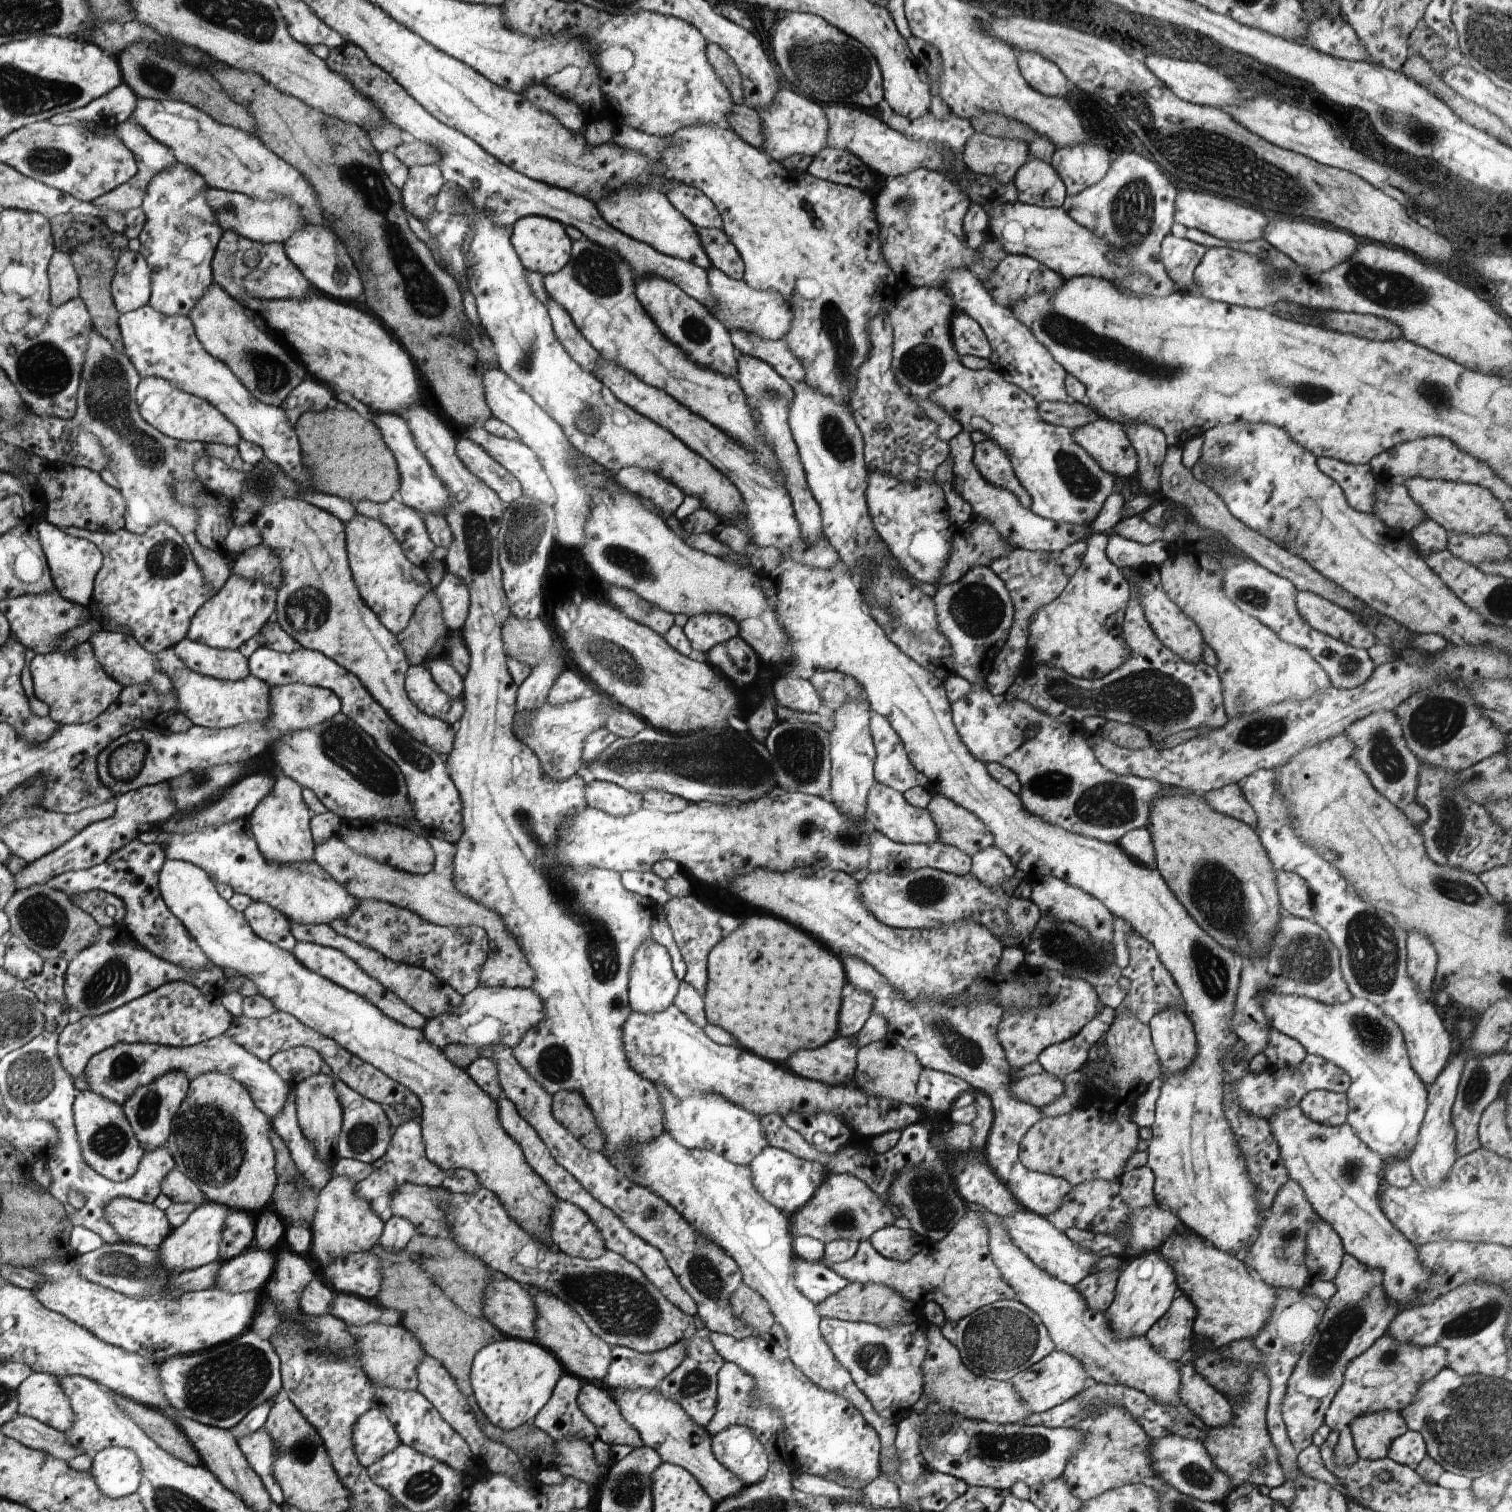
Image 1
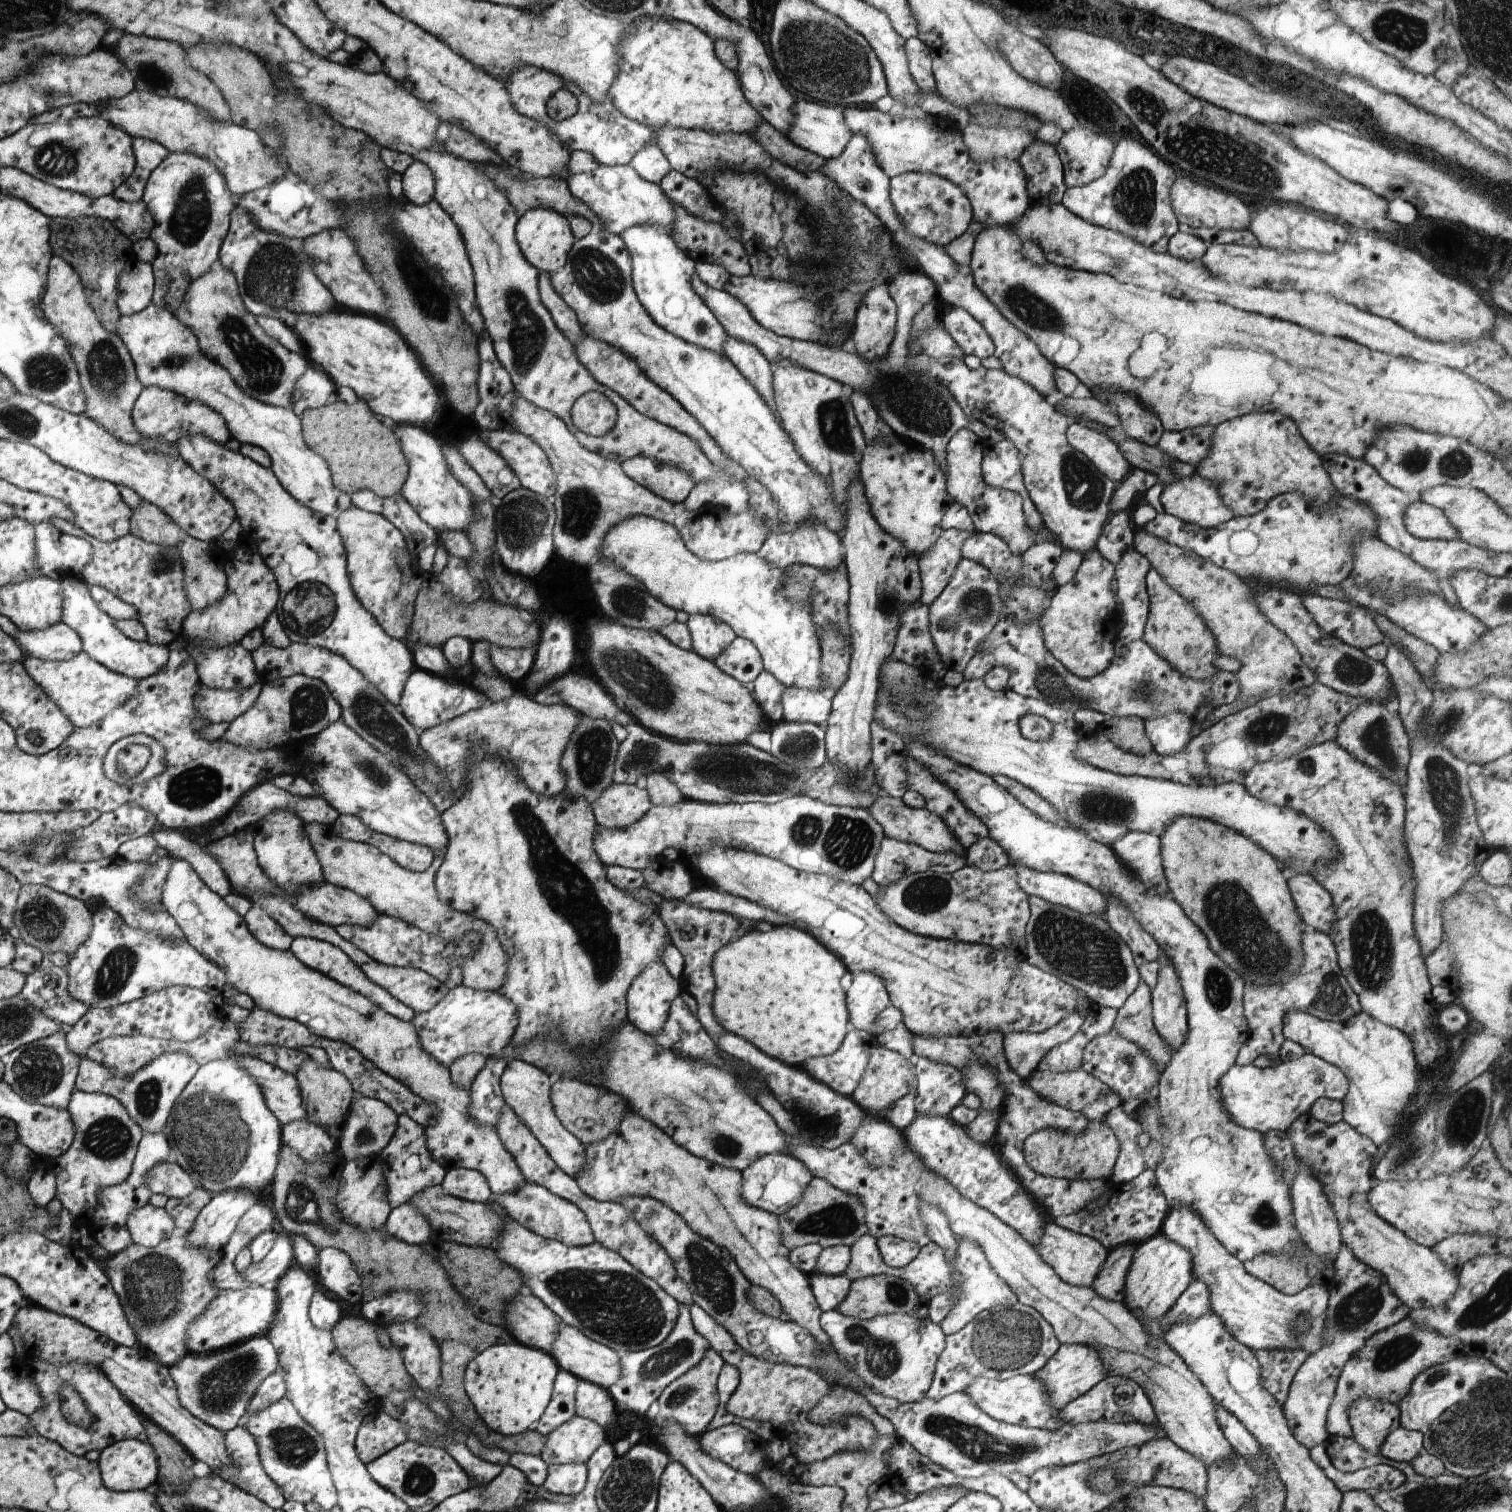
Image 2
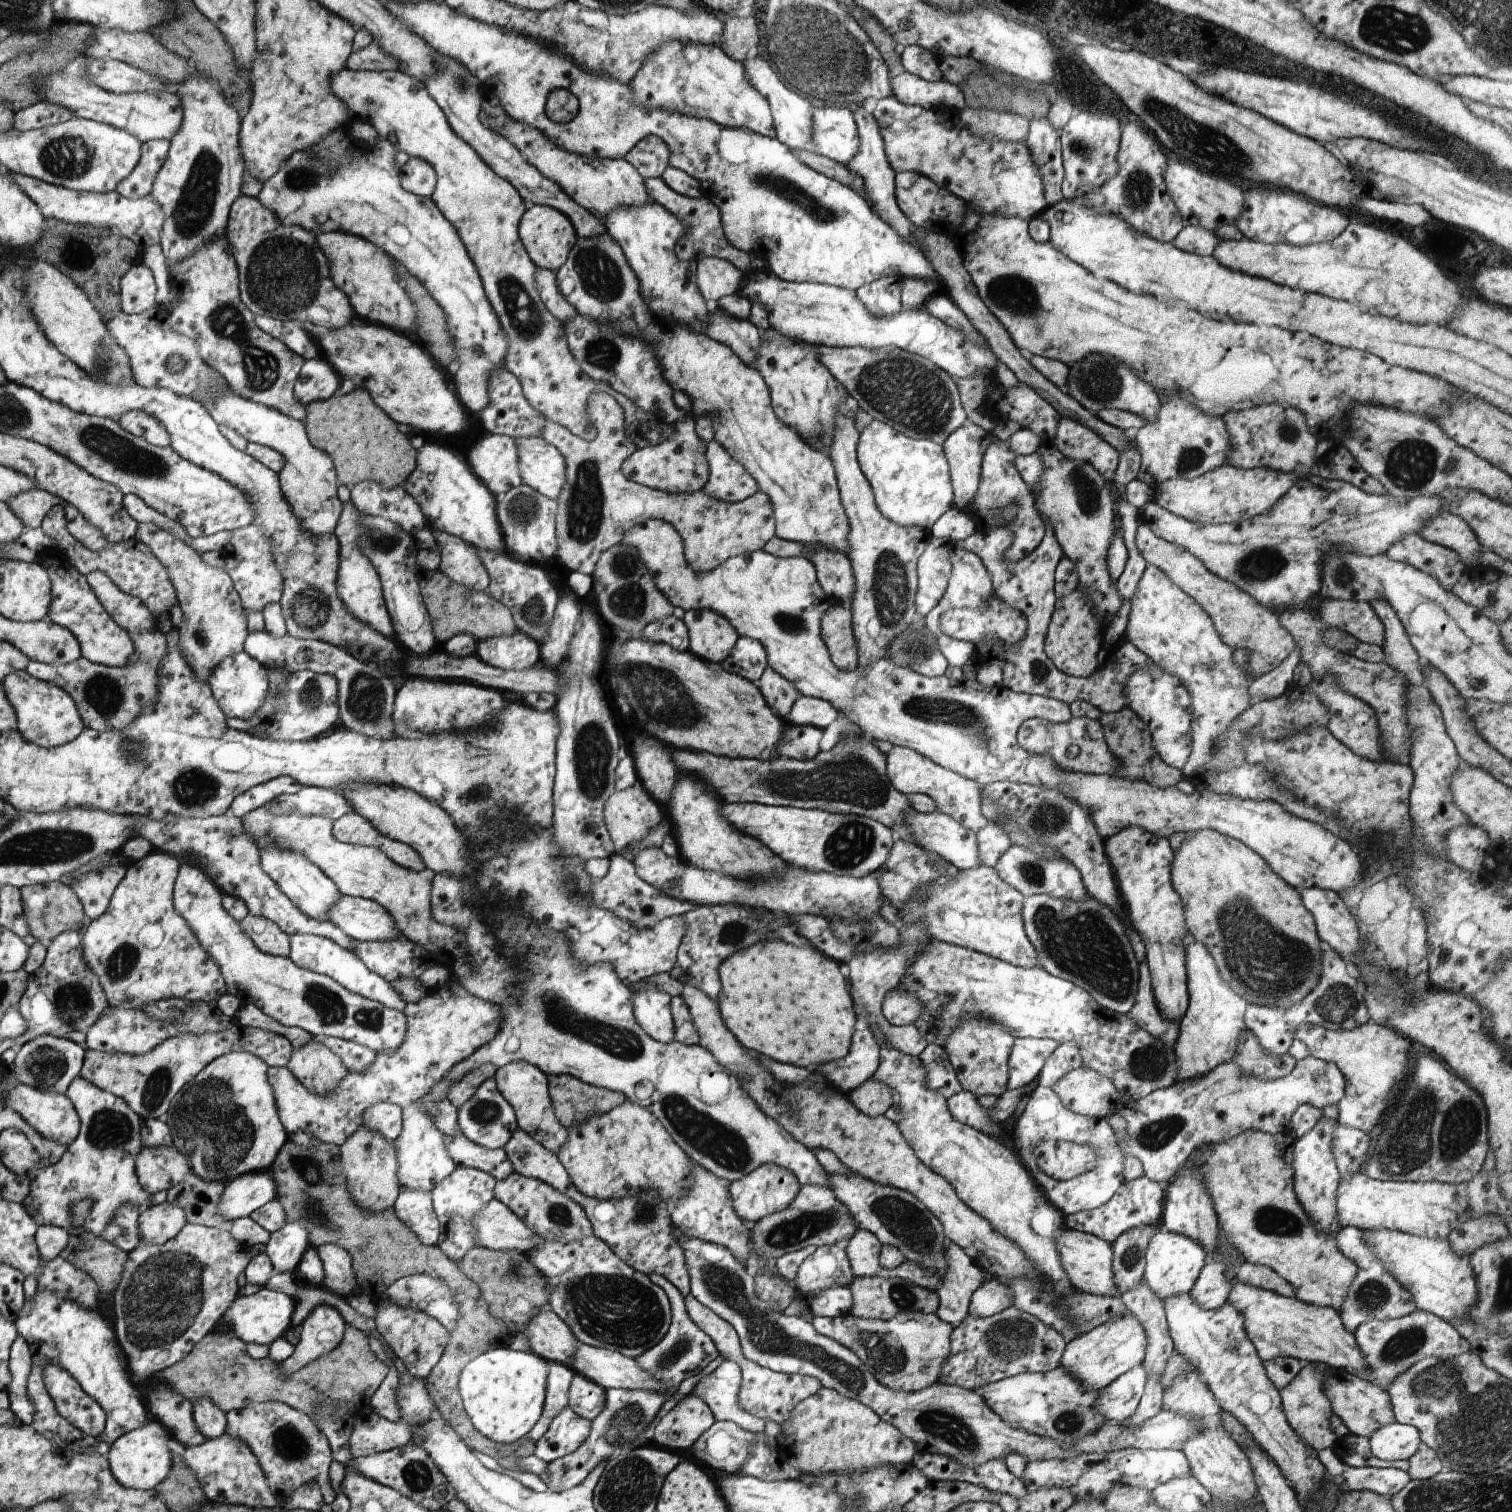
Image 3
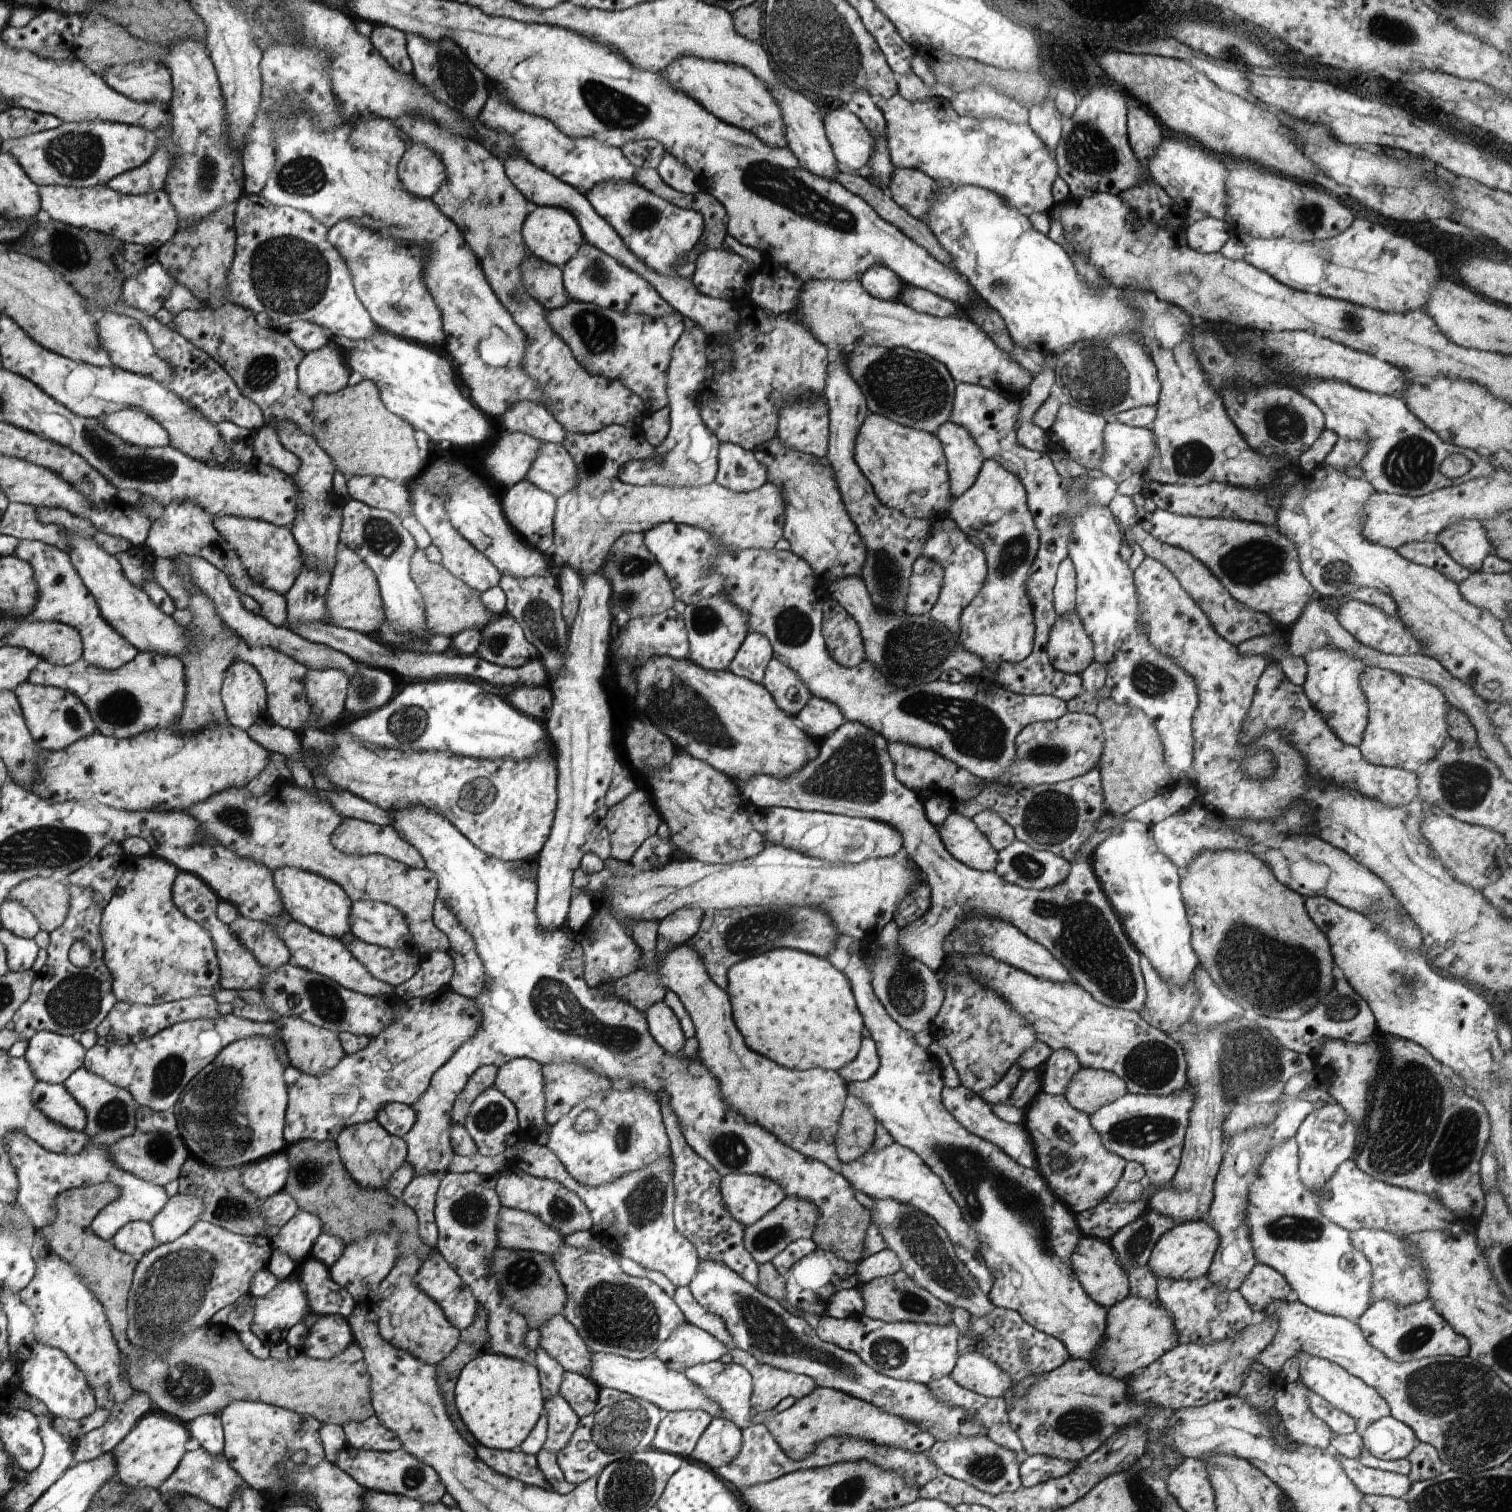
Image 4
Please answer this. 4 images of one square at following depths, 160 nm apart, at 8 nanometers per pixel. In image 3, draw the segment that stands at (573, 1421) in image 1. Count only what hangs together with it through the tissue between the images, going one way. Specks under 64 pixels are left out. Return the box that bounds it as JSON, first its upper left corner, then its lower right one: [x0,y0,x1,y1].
[527,1363,574,1441]

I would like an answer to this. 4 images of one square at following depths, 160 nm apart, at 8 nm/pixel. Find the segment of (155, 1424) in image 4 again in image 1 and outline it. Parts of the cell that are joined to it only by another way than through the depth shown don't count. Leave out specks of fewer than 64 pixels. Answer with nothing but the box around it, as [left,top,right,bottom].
[88,1446,140,1499]

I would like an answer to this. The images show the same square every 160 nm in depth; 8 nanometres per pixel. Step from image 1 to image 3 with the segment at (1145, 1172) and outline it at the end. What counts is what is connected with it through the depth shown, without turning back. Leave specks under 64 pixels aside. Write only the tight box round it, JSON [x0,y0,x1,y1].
[1062,1174,1164,1245]

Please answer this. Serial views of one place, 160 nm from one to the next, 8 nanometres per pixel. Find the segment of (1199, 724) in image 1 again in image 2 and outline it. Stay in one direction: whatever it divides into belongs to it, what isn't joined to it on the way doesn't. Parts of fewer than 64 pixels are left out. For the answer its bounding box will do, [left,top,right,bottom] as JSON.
[962,539,1238,720]

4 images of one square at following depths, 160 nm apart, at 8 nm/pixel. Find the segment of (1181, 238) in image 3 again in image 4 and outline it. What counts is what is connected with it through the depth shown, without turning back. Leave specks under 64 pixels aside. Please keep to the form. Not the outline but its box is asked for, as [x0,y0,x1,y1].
[1184,218,1230,253]

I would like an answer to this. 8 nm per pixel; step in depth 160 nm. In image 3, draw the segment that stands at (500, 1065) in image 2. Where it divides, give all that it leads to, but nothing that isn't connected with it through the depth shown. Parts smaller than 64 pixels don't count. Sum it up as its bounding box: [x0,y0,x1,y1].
[456,1077,517,1149]

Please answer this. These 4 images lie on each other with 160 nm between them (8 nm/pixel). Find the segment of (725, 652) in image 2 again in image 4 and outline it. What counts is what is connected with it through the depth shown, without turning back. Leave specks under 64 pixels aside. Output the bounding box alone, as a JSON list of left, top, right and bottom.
[727,633,772,684]

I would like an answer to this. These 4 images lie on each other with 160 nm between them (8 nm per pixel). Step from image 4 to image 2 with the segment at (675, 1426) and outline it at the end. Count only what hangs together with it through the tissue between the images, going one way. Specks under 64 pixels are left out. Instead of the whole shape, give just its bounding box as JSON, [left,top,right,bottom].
[652,1347,724,1435]

